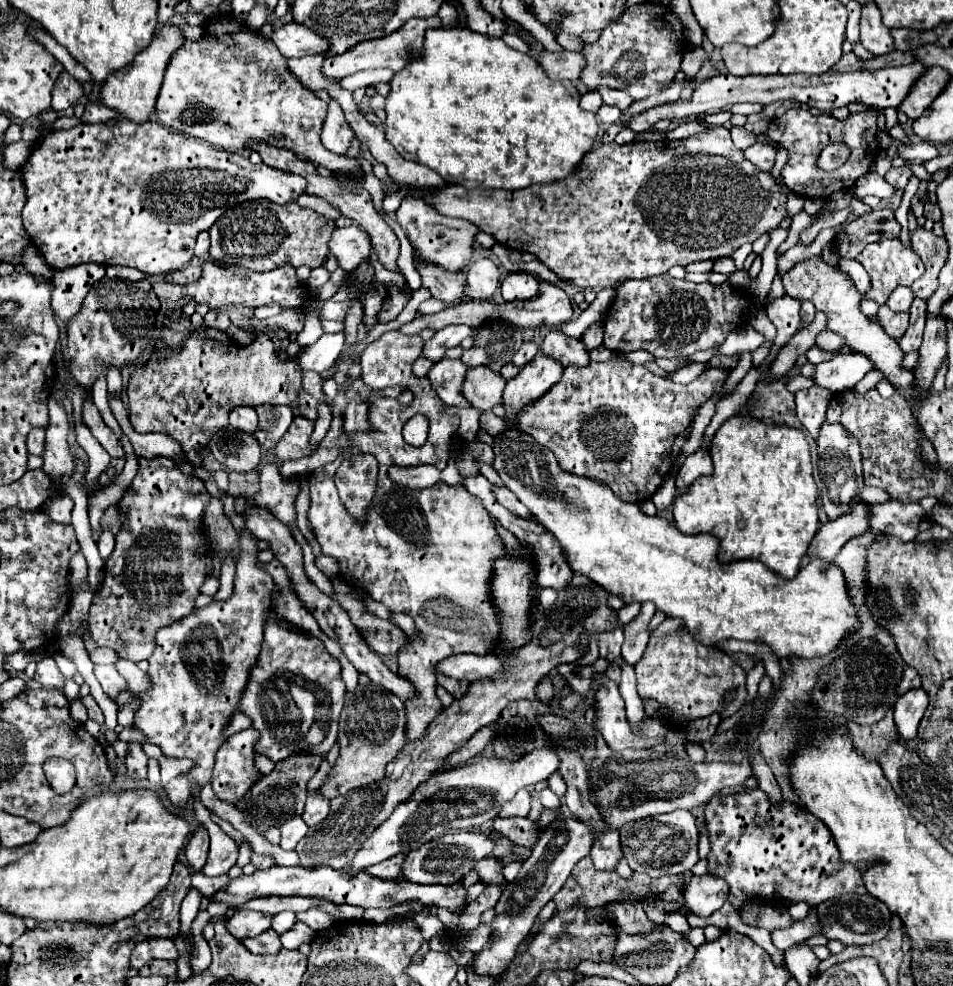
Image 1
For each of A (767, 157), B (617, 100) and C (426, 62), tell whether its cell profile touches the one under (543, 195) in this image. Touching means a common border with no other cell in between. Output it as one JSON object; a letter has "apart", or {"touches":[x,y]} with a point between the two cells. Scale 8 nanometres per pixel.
{"A":{"touches":[753,163]},"B":"apart","C":{"touches":[526,186]}}

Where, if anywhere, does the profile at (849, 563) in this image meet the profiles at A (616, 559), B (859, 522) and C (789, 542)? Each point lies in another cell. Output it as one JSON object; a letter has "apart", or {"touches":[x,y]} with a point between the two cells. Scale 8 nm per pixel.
{"A":{"touches":[841,570]},"B":{"touches":[847,541]},"C":"apart"}

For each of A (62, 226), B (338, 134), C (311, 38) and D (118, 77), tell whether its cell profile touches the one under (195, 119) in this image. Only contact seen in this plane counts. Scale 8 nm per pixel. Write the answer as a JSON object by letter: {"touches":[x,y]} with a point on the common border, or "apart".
{"A":{"touches":[237,151]},"B":{"touches":[320,134]},"C":{"touches":[277,48]},"D":{"touches":[164,74]}}

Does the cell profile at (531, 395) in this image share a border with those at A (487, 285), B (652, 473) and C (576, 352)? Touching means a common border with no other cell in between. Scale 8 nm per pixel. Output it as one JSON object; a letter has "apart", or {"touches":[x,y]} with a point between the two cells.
{"A":"apart","B":{"touches":[541,397]},"C":{"touches":[551,358]}}

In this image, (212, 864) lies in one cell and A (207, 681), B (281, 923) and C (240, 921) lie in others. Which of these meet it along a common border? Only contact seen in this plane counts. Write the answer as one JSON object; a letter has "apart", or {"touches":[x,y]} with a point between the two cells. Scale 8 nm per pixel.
{"A":{"touches":[192,790]},"B":"apart","C":"apart"}

